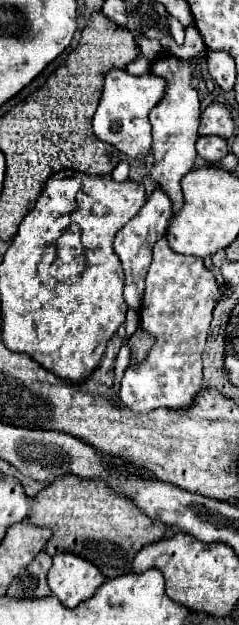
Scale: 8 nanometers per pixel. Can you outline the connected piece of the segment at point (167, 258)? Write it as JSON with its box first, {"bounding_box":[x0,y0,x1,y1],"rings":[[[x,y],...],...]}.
{"bounding_box":[120,238,220,412],"rings":[[[166,238],[154,244],[154,258],[146,276],[146,292],[140,308],[140,326],[154,334],[154,346],[148,358],[132,364],[122,382],[120,398],[134,412],[154,408],[188,408],[200,390],[202,352],[210,332],[212,310],[220,288],[212,272],[196,256],[182,256],[170,250]]]}

